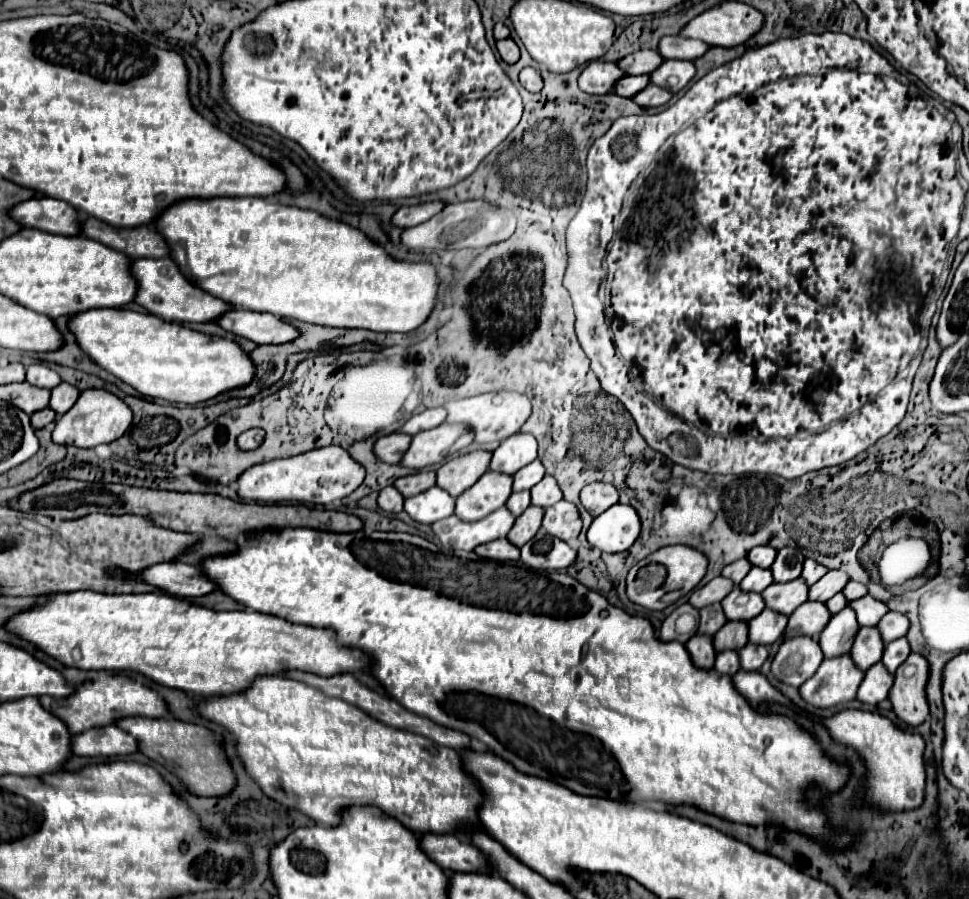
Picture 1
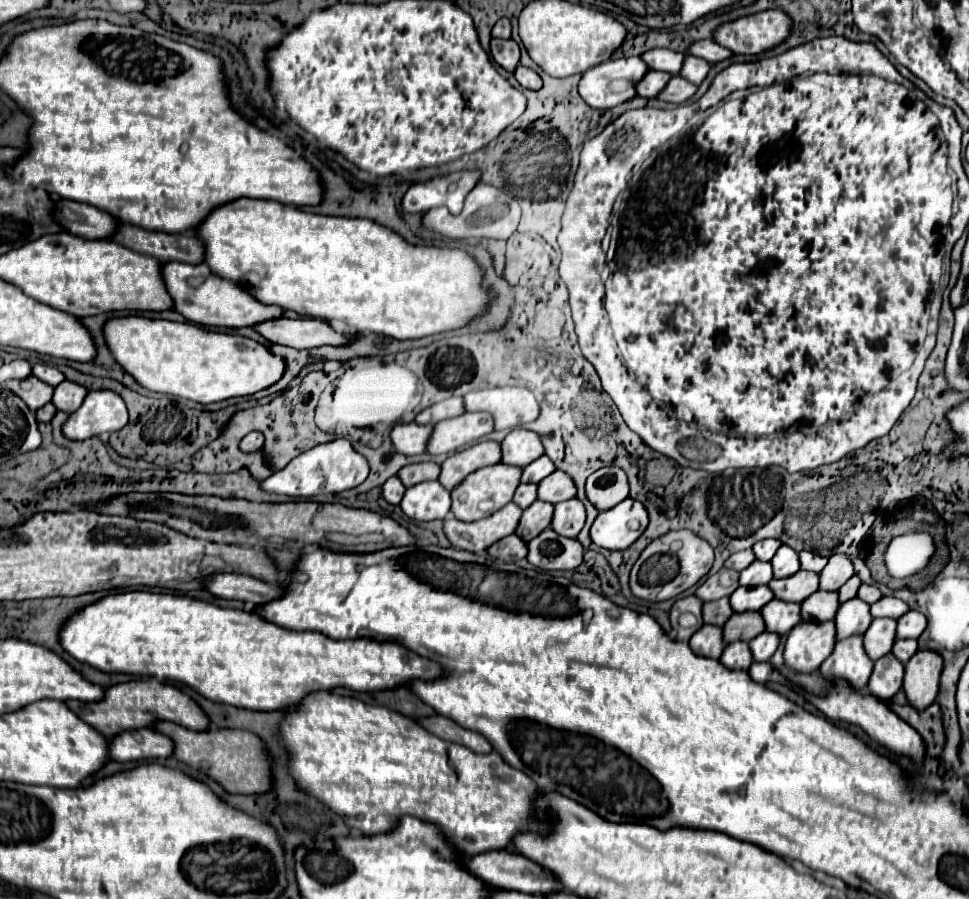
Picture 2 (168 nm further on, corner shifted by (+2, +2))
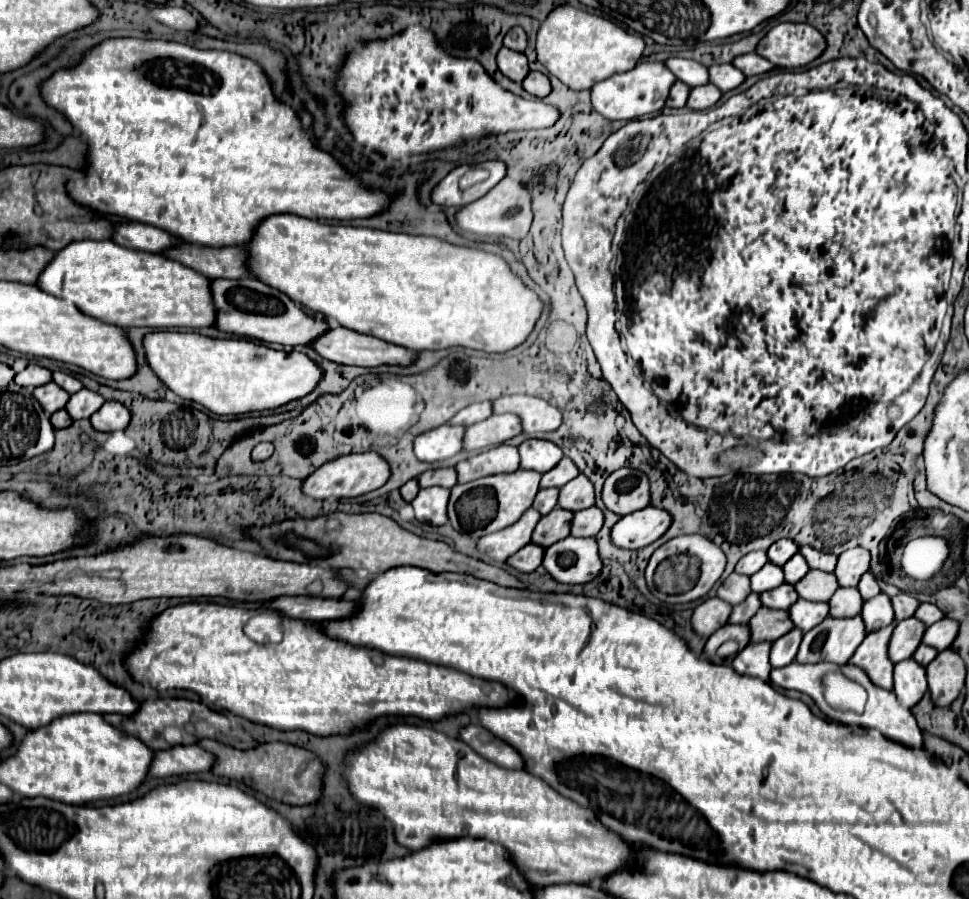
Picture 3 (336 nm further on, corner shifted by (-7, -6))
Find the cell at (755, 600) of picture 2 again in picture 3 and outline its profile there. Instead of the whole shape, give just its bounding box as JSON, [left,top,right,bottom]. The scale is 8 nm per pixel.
[760,584,798,610]

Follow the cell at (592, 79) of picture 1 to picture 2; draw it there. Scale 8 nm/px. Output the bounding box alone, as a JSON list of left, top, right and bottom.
[579,56,649,108]

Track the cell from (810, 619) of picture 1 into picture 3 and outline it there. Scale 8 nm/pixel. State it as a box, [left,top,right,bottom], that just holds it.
[828,588,862,618]

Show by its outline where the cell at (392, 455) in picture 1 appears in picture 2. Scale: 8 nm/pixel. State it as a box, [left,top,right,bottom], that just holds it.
[391,422,433,456]

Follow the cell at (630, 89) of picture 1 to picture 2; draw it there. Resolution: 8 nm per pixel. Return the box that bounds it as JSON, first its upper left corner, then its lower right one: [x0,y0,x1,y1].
[637,70,671,98]

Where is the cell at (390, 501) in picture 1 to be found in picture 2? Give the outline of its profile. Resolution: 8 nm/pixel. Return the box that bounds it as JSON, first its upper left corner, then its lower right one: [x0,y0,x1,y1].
[381,476,405,506]

